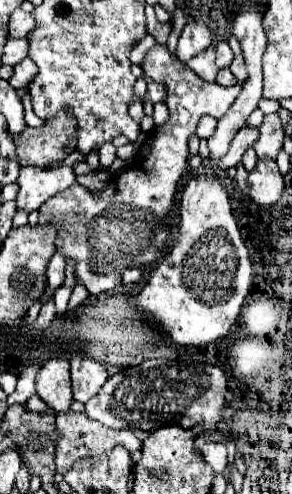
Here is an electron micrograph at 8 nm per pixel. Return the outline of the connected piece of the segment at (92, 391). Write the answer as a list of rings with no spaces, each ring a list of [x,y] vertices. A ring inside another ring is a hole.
[[[72,355],[70,359],[70,373],[72,373],[72,389],[74,389],[74,399],[82,399],[82,397],[94,397],[98,395],[98,391],[102,389],[102,385],[108,379],[106,369],[88,357],[82,355]]]

